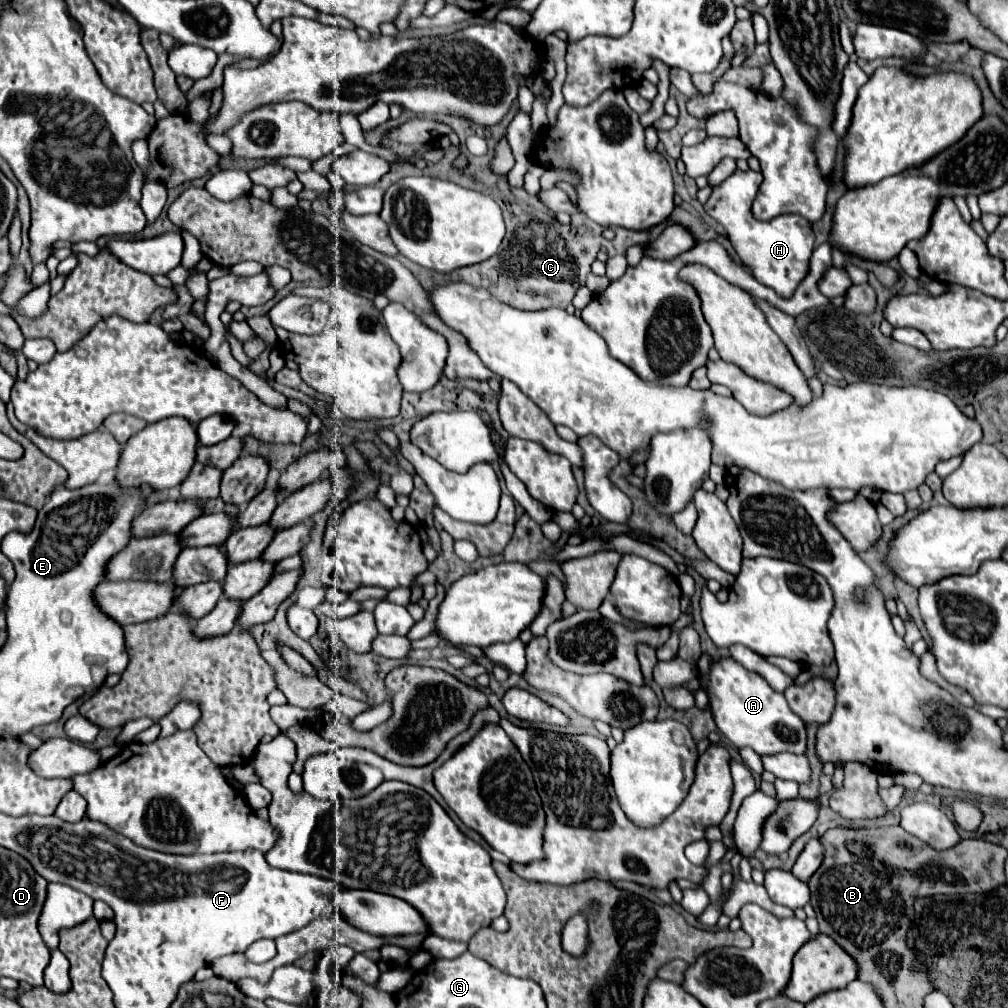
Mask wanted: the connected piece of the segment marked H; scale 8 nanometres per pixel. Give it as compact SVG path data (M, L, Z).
M737 170L721 186L717 186L705 204L705 212L727 230L727 238L741 262L751 268L753 276L773 288L781 298L791 298L795 288L809 272L809 258L815 246L811 222L803 216L777 216L769 222L759 222L751 214L751 204L759 190L759 172Z

